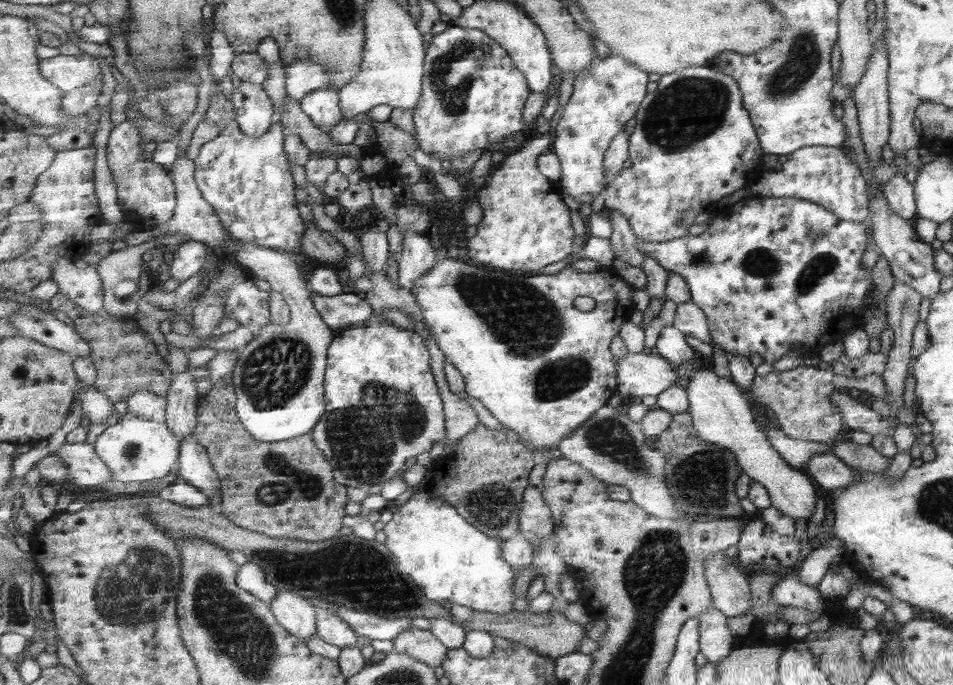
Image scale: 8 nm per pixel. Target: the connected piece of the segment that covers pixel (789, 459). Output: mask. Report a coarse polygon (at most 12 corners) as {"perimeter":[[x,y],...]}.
{"perimeter":[[772,421],[763,426],[770,445],[791,468],[803,472],[813,454],[830,444],[793,440]]}

